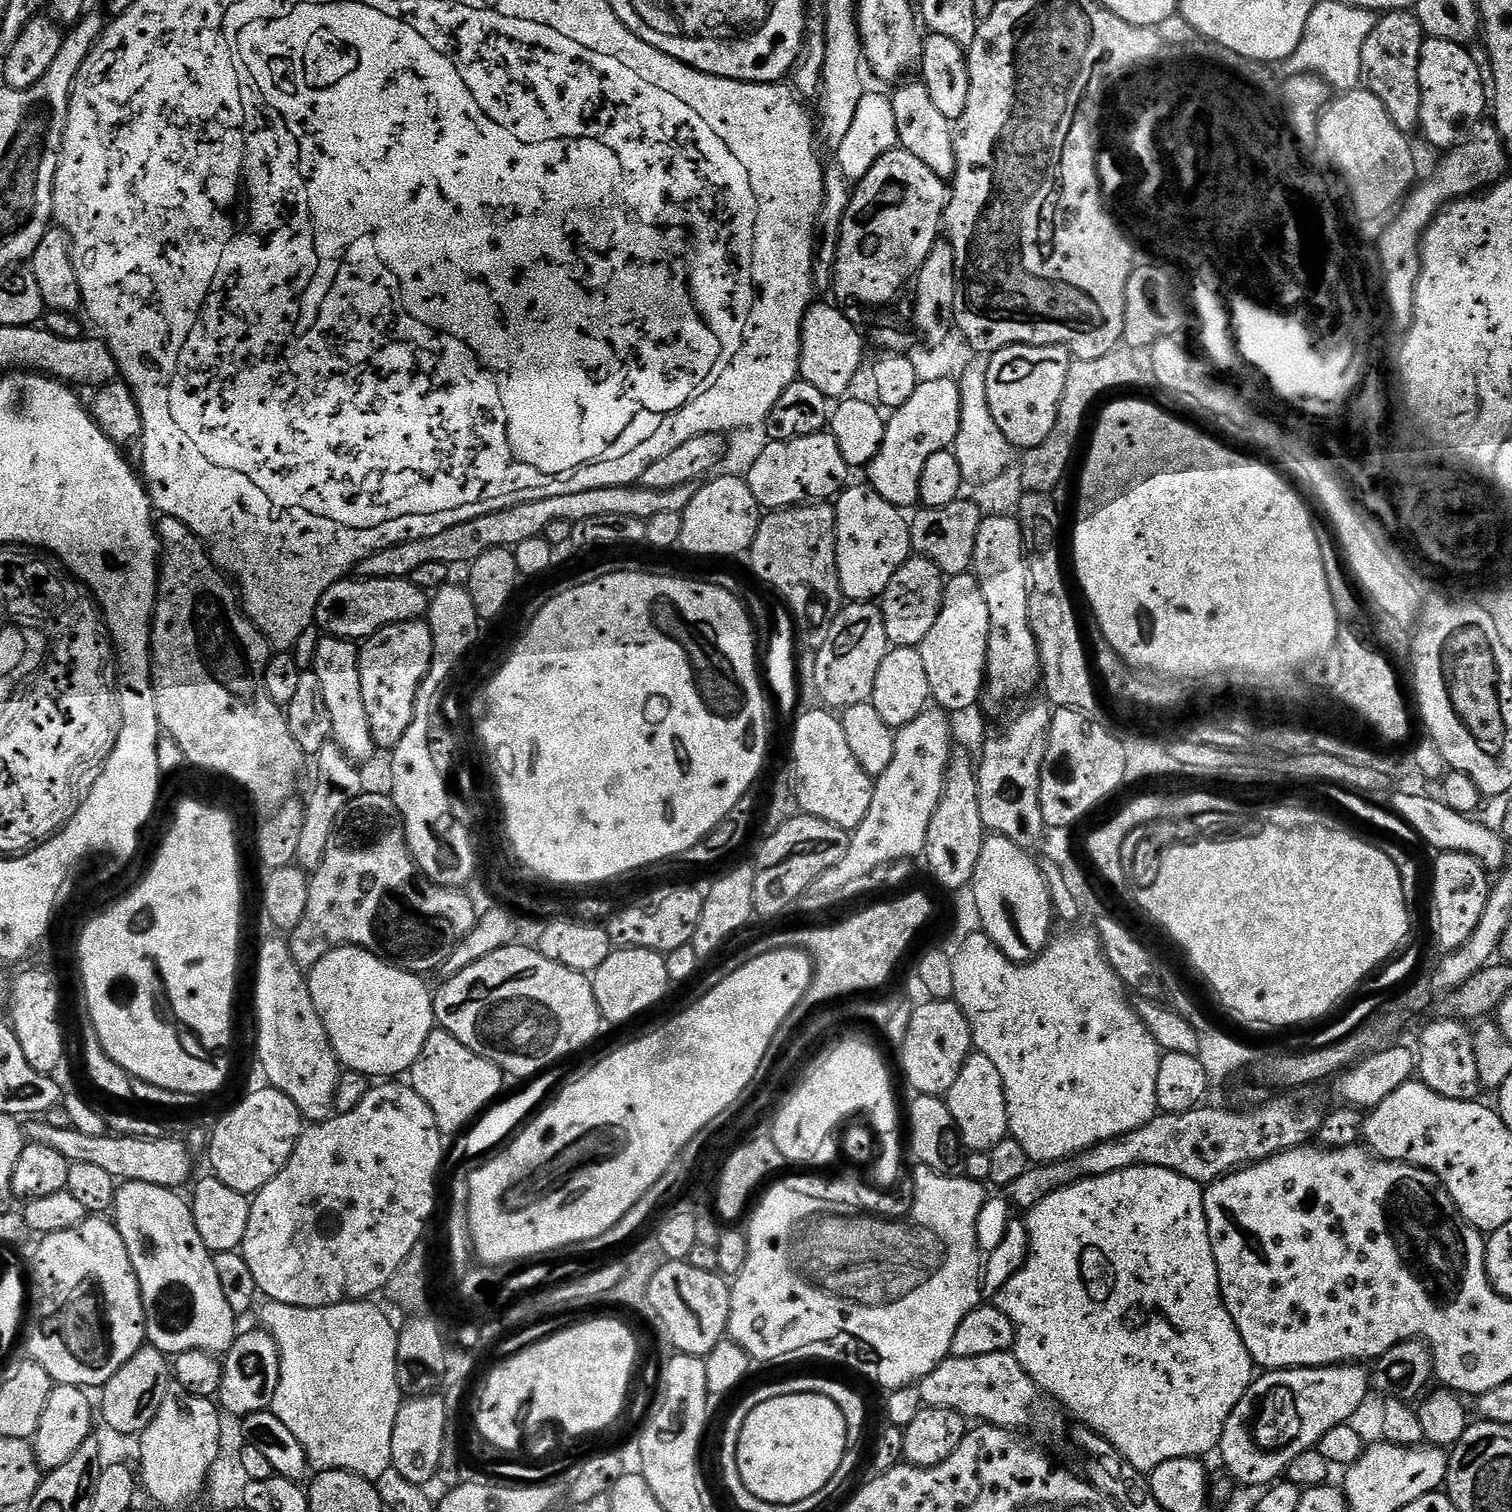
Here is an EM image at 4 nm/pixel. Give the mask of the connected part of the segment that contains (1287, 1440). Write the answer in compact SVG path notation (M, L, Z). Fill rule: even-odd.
M1360 1362L1327 1364L1324 1368L1278 1368L1260 1375L1253 1379L1242 1402L1234 1406L1234 1414L1230 1414L1226 1422L1218 1449L1218 1456L1224 1459L1228 1467L1228 1476L1240 1486L1277 1483L1287 1473L1290 1462L1298 1458L1298 1454L1313 1451L1328 1431L1349 1423L1353 1419L1351 1416L1367 1402L1370 1393L1370 1372Z

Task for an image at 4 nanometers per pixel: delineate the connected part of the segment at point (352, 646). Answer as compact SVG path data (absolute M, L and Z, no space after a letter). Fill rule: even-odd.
M321 635L314 670L318 674L318 683L322 686L326 707L330 709L332 740L357 765L364 766L372 755L377 755L378 749L370 734L366 702L362 702L359 647L353 641L343 640L340 636Z

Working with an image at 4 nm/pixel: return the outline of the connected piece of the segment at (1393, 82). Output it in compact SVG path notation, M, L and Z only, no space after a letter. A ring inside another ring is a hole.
M1397 10L1383 13L1377 19L1366 46L1362 46L1362 84L1386 106L1394 126L1405 134L1417 131L1420 122L1422 94L1418 82L1418 62L1425 42L1423 28L1415 11Z

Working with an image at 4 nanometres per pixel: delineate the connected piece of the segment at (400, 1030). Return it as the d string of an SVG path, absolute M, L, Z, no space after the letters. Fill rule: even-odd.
M335 948L310 969L306 979L310 998L314 998L314 1010L318 1010L322 1026L326 1026L326 1034L336 1052L337 1061L347 1071L361 1072L369 1078L403 1077L400 1075L411 1070L418 1054L422 1054L422 1046L426 1046L426 1038L430 1038L437 1027L432 1005L433 989L428 989L417 973L387 964L365 948Z

